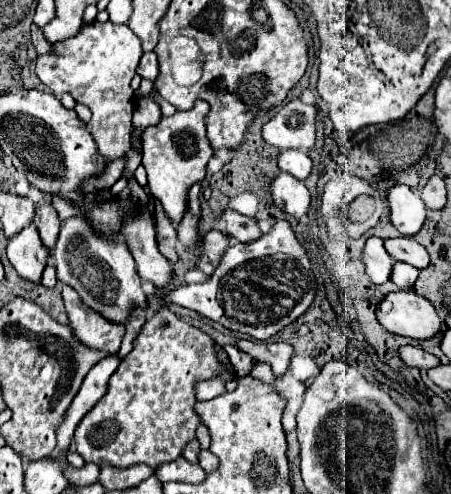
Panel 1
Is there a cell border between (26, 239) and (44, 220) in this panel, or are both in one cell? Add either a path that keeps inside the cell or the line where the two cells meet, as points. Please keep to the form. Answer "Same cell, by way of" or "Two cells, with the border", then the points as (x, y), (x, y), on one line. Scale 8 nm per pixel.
Two cells, with the border (33, 223), (37, 227), (37, 230), (39, 231), (43, 244), (48, 249), (51, 250)

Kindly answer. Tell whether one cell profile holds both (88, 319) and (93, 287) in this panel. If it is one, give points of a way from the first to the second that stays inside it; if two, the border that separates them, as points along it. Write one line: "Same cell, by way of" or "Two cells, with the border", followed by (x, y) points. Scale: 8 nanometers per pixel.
Two cells, with the border (59, 284), (65, 283), (71, 286), (77, 294), (80, 294), (81, 300), (89, 308), (99, 312), (101, 316), (113, 322), (124, 323), (124, 337)

